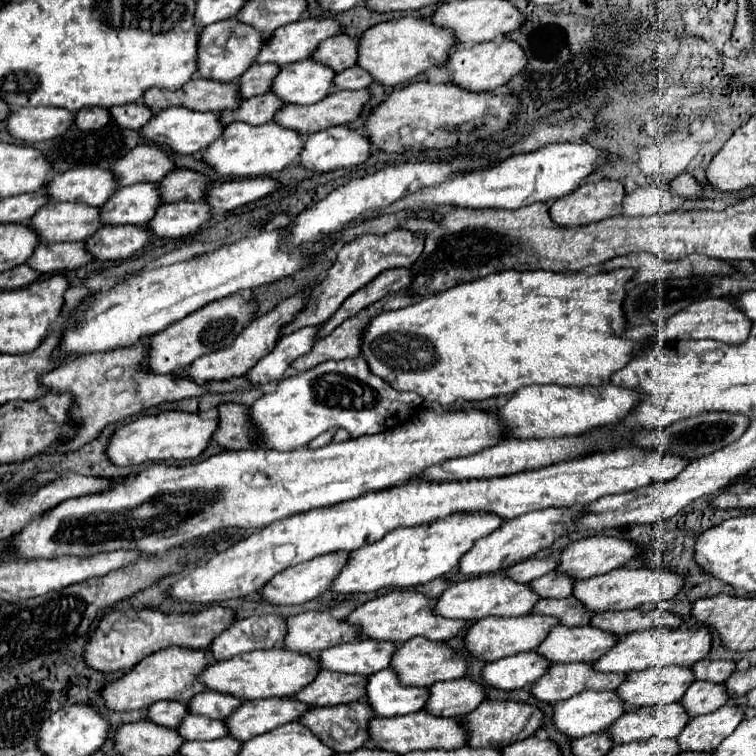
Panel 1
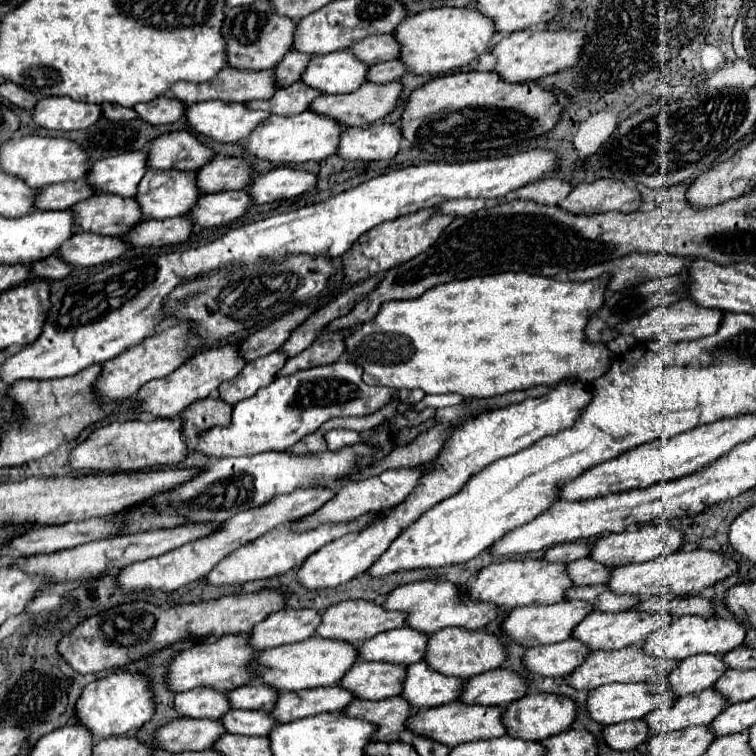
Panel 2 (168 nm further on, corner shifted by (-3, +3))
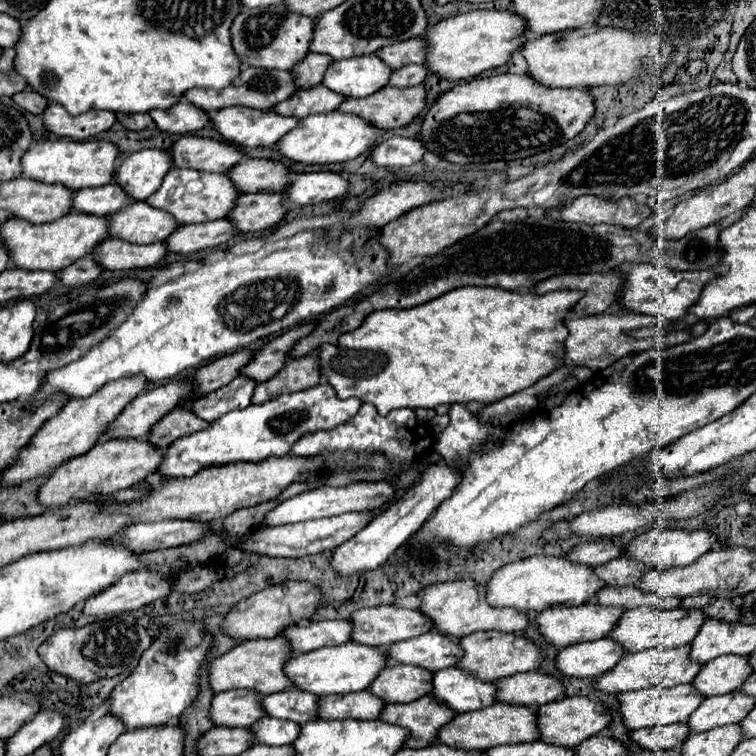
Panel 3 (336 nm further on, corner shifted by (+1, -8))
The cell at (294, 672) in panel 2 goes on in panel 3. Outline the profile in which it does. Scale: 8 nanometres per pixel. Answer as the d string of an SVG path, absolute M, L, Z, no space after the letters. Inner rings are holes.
M350 641L346 645L322 647L310 653L290 657L284 663L284 675L290 679L290 683L296 689L324 697L324 695L336 695L336 693L364 691L384 665L386 665L386 655L380 649Z

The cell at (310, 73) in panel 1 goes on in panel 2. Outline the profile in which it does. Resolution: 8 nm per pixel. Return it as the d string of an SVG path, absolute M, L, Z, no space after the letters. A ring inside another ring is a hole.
M350 50L314 56L302 82L324 94L348 94L358 90L368 76L370 66L358 60Z

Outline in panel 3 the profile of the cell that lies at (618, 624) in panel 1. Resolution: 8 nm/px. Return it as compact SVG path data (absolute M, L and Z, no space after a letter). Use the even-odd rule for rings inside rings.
M710 599L706 607L702 607L704 615L710 617L710 619L718 619L718 621L738 621L740 617L740 611L738 607L728 601L728 599Z

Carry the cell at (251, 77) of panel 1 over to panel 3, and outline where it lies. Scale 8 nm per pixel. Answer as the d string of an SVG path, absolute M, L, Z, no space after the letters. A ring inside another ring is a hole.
M308 53L300 63L296 63L296 67L292 69L292 75L296 75L296 85L298 89L308 89L314 87L322 81L322 75L326 71L326 67L330 65L332 59L328 59L328 55L316 55L316 53Z

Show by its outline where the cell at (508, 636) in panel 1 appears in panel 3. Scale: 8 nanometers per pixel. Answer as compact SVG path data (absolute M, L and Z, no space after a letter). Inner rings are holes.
M582 603L578 607L550 607L544 609L538 617L536 617L536 625L538 625L538 633L542 635L542 639L548 645L556 645L556 647L568 647L574 643L582 643L582 641L596 641L600 637L606 637L610 633L610 629L614 627L614 623L620 619L624 611L618 607L602 607L602 605L594 605L594 603Z

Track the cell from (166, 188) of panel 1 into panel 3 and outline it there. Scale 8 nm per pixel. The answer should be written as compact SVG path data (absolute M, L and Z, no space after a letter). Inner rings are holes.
M244 157L238 161L230 171L228 177L232 179L238 193L282 193L288 185L288 175L284 163L270 161L270 159L250 159ZM282 187L282 189L272 189Z

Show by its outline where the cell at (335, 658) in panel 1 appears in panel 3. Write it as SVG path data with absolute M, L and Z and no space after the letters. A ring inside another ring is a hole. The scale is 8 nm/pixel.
M438 631L406 639L404 643L394 643L386 649L386 657L390 663L416 665L432 673L446 667L454 667L460 655L462 653L458 643L452 643L446 635L440 635Z

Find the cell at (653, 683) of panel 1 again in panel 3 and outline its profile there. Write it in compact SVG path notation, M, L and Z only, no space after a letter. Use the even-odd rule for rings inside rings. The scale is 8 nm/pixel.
M724 655L716 657L700 667L700 673L694 677L692 685L700 695L724 695L736 691L744 679L752 673L748 665L748 657L738 655Z

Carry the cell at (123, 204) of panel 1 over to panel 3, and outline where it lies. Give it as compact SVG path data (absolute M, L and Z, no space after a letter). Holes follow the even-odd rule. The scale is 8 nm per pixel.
M174 167L164 177L164 183L160 185L160 189L152 193L146 199L146 203L150 207L170 213L178 225L188 225L188 223L206 223L206 221L224 219L226 213L232 209L236 197L238 197L238 191L232 187L232 181L228 179L226 173L204 173L204 171Z

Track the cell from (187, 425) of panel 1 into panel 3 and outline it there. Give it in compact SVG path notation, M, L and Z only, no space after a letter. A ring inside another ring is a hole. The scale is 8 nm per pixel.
M106 439L98 441L88 453L78 455L74 459L68 459L62 463L50 479L40 487L38 499L44 505L64 505L98 495L112 495L120 489L128 489L132 485L138 485L148 475L156 473L160 463L164 459L164 453L156 449L156 445L148 443L148 439Z

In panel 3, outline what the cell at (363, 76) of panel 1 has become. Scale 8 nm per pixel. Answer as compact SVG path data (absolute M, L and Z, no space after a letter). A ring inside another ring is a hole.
M406 65L400 67L396 71L392 71L388 85L392 87L412 87L412 85L420 85L426 77L426 67L424 65Z

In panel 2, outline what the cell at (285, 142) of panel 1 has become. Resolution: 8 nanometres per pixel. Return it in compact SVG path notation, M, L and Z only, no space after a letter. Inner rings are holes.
M304 112L298 116L270 116L252 132L252 136L244 142L244 146L262 160L270 162L286 162L286 164L300 164L308 160L324 160L334 156L340 144L340 134L344 132L344 124L338 124L332 116L318 114L318 112Z

